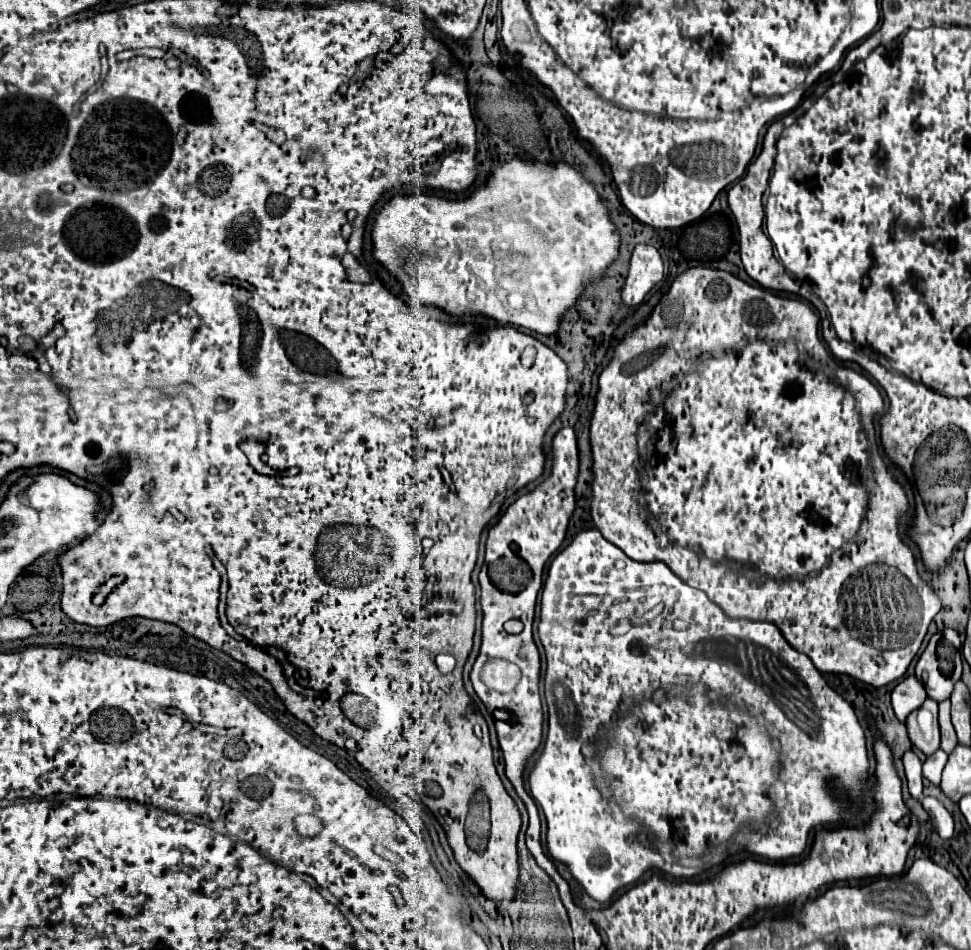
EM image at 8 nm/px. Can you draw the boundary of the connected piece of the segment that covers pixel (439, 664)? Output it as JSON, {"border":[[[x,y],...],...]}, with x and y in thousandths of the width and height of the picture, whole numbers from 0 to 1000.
{"border":[[[450,687],[450,689],[446,689],[446,698],[448,698],[448,702],[452,704],[452,708],[456,708],[456,711],[465,708],[467,695],[468,693],[464,687]]]}

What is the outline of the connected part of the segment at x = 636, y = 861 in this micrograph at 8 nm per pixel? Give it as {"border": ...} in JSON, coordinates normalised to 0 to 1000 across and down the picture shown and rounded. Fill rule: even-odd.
{"border":[[[605,557],[605,559],[598,559],[598,561],[596,561],[596,563],[594,563],[594,565],[592,565],[592,567],[590,567],[590,569],[588,569],[588,574],[584,574],[584,576],[582,576],[582,578],[580,578],[580,580],[578,580],[578,582],[576,582],[576,584],[574,584],[574,586],[572,586],[572,588],[570,588],[570,591],[567,591],[567,595],[565,595],[565,601],[563,601],[563,612],[561,612],[561,616],[559,616],[559,631],[557,631],[557,656],[555,656],[555,673],[557,673],[557,677],[559,677],[559,681],[561,681],[561,687],[563,687],[563,711],[561,711],[561,736],[563,736],[563,742],[565,742],[565,772],[563,772],[563,782],[561,782],[561,788],[559,788],[559,793],[557,793],[557,797],[555,797],[555,801],[553,801],[553,803],[551,803],[551,807],[549,807],[549,809],[547,809],[547,814],[545,814],[545,831],[547,831],[547,837],[549,837],[549,841],[551,841],[551,845],[553,845],[553,847],[557,847],[557,852],[559,852],[559,856],[561,856],[561,862],[563,862],[563,892],[565,892],[565,900],[567,900],[567,902],[570,902],[570,904],[572,904],[572,906],[580,906],[580,908],[582,908],[582,911],[584,911],[584,913],[586,913],[586,917],[588,917],[588,921],[590,921],[590,923],[592,923],[592,925],[594,925],[594,927],[596,927],[596,929],[598,929],[598,932],[600,932],[600,936],[602,936],[602,938],[605,938],[605,940],[607,940],[607,942],[609,942],[609,944],[611,944],[611,946],[613,946],[613,948],[617,948],[617,951],[627,951],[627,948],[629,948],[629,944],[631,944],[631,940],[635,940],[635,936],[640,936],[640,934],[646,934],[646,932],[648,932],[648,929],[652,929],[652,927],[656,927],[656,925],[660,925],[660,921],[662,921],[662,919],[664,919],[664,917],[666,917],[666,915],[677,915],[677,917],[679,917],[679,913],[683,913],[683,908],[687,908],[687,906],[685,906],[685,904],[683,904],[683,902],[681,902],[681,900],[677,900],[677,898],[679,898],[679,896],[677,896],[677,892],[675,892],[675,885],[673,885],[673,883],[666,883],[666,879],[662,879],[662,873],[664,873],[664,877],[668,877],[668,879],[673,879],[673,881],[675,881],[675,883],[691,883],[691,881],[693,881],[693,883],[695,883],[695,887],[697,887],[697,898],[695,898],[695,904],[701,904],[701,902],[708,902],[708,904],[718,904],[718,911],[722,911],[722,917],[725,917],[725,916],[727,916],[727,915],[729,915],[729,914],[731,914],[731,913],[733,913],[733,912],[739,912],[739,911],[743,911],[743,909],[745,909],[745,908],[747,908],[747,906],[748,906],[748,905],[750,905],[750,904],[751,904],[751,903],[752,903],[752,902],[753,902],[753,901],[755,901],[755,900],[757,900],[757,899],[753,899],[753,898],[751,898],[751,896],[749,896],[749,895],[750,895],[750,894],[748,894],[748,893],[747,893],[747,891],[746,891],[746,892],[745,892],[745,891],[743,891],[743,885],[749,885],[749,883],[751,883],[751,881],[753,881],[753,879],[755,879],[755,881],[753,881],[753,883],[751,883],[751,885],[753,885],[753,889],[755,889],[755,892],[757,892],[757,894],[769,894],[769,896],[771,896],[771,898],[778,898],[778,900],[786,900],[786,902],[790,902],[790,904],[798,904],[798,906],[800,906],[800,904],[811,904],[811,902],[817,902],[817,900],[825,900],[825,898],[827,898],[827,894],[829,894],[829,887],[831,887],[831,879],[833,879],[833,873],[835,873],[835,871],[839,871],[839,868],[846,868],[846,866],[862,866],[862,864],[872,864],[872,866],[874,866],[874,864],[876,864],[876,862],[878,862],[878,852],[876,852],[876,849],[874,849],[874,845],[872,845],[872,843],[870,843],[870,841],[872,841],[872,839],[887,839],[887,835],[889,835],[889,824],[891,824],[891,820],[893,820],[893,812],[895,812],[895,799],[893,799],[893,788],[891,788],[891,769],[889,769],[889,765],[887,765],[887,763],[885,763],[885,759],[883,759],[883,753],[881,753],[881,748],[878,748],[878,744],[876,744],[876,742],[874,742],[874,740],[872,740],[872,738],[870,738],[870,736],[868,736],[868,734],[864,734],[864,732],[862,732],[862,729],[860,729],[860,727],[858,727],[858,725],[856,725],[856,723],[854,723],[854,721],[852,721],[852,719],[850,719],[850,715],[848,715],[848,713],[846,713],[846,708],[843,708],[843,706],[841,706],[841,704],[839,704],[839,700],[837,700],[837,698],[835,698],[835,694],[833,694],[833,692],[831,692],[831,689],[827,689],[827,687],[823,687],[823,685],[819,685],[819,683],[817,683],[817,681],[815,681],[815,679],[813,679],[813,677],[811,677],[811,675],[808,675],[808,671],[806,671],[806,668],[804,668],[804,664],[800,664],[800,660],[798,660],[798,658],[796,658],[796,656],[790,656],[790,654],[769,654],[769,652],[751,652],[751,649],[747,649],[747,645],[745,645],[745,643],[743,643],[743,639],[738,639],[738,637],[736,637],[736,635],[734,635],[734,633],[730,633],[730,631],[728,631],[728,626],[726,626],[726,624],[724,624],[724,622],[720,622],[720,620],[714,620],[714,618],[710,618],[710,616],[705,616],[705,614],[703,614],[703,612],[701,612],[701,609],[699,609],[699,607],[697,607],[697,605],[695,605],[695,603],[693,603],[693,601],[691,601],[691,599],[689,599],[689,597],[687,597],[687,595],[685,595],[685,593],[681,593],[681,591],[673,591],[673,593],[658,593],[658,591],[652,591],[652,588],[648,588],[648,586],[646,586],[646,584],[644,584],[644,582],[642,582],[642,580],[640,580],[640,578],[637,578],[637,576],[633,576],[633,574],[631,574],[631,572],[627,572],[627,569],[625,569],[625,567],[621,567],[621,563],[619,563],[619,561],[617,561],[617,559],[615,559],[615,557]],[[652,612],[654,612],[654,614],[656,614],[656,612],[658,612],[658,614],[664,614],[664,616],[662,616],[662,618],[658,618],[658,624],[662,624],[662,626],[660,626],[660,631],[658,631],[658,633],[660,633],[660,635],[662,635],[662,639],[660,639],[660,645],[656,645],[656,643],[652,643],[652,639],[650,639],[650,628],[652,628],[652,626],[650,626],[650,624],[652,624],[652,622],[650,622],[650,614],[652,614]],[[640,652],[646,652],[646,654],[648,654],[648,656],[650,656],[650,662],[648,662],[648,664],[646,664],[646,666],[642,666],[642,668],[631,668],[631,662],[633,662],[633,660],[635,660],[635,658],[637,658],[637,654],[640,654]],[[637,753],[640,753],[640,759],[637,759],[637,761],[633,761],[633,767],[627,767],[627,780],[625,780],[625,776],[623,776],[623,774],[621,774],[621,767],[623,767],[623,763],[629,763],[629,761],[631,761],[631,759],[635,759],[635,757],[637,757]],[[790,763],[800,763],[800,765],[802,765],[802,767],[800,767],[800,769],[802,769],[802,772],[804,772],[804,774],[802,774],[802,782],[803,782],[803,783],[804,783],[804,789],[805,789],[805,795],[804,795],[804,796],[803,796],[803,791],[802,791],[802,789],[801,789],[801,788],[796,788],[796,786],[794,786],[794,782],[792,782],[792,776],[790,776]],[[611,778],[613,778],[613,780],[617,780],[617,778],[621,778],[621,780],[623,780],[623,786],[625,786],[625,788],[623,788],[623,791],[621,791],[621,793],[619,793],[619,805],[621,805],[621,809],[623,809],[623,812],[625,812],[625,816],[627,816],[627,818],[631,818],[631,820],[635,820],[635,822],[629,822],[629,833],[631,833],[631,837],[633,837],[633,841],[635,841],[635,845],[640,845],[640,849],[642,849],[642,856],[644,856],[644,858],[646,858],[646,860],[652,860],[652,862],[656,862],[656,864],[660,864],[660,868],[662,868],[662,871],[658,871],[658,866],[648,866],[648,864],[646,864],[646,862],[640,862],[640,864],[637,864],[637,862],[633,862],[633,856],[631,856],[631,852],[629,852],[629,847],[627,847],[627,841],[625,841],[625,837],[623,837],[623,835],[621,835],[621,833],[619,833],[619,831],[617,831],[617,828],[615,828],[615,824],[613,824],[613,814],[611,814],[611,809],[609,809],[609,803],[607,803],[607,801],[605,801],[605,799],[602,799],[602,797],[604,797],[604,798],[611,798],[611,797],[612,797],[612,796],[613,796],[613,786],[612,786],[612,783],[611,783],[611,782],[610,782],[610,781],[609,781],[609,780],[611,780]],[[802,803],[804,803],[804,805],[805,805],[805,806],[804,806],[804,812],[802,812],[802,813],[803,813],[803,816],[804,816],[804,818],[803,818],[803,819],[801,819],[801,820],[800,820],[800,822],[799,822],[799,824],[798,824],[798,825],[797,825],[797,826],[796,826],[796,822],[798,822],[798,820],[796,820],[796,809],[798,809],[798,807],[800,807],[800,805],[802,805]],[[794,826],[796,826],[796,832],[797,832],[797,838],[798,838],[798,841],[797,841],[797,842],[798,842],[798,847],[799,847],[799,849],[801,849],[801,851],[799,851],[799,854],[798,854],[798,858],[794,858],[794,856],[796,856],[796,839],[794,839]],[[788,860],[792,860],[792,864],[790,864],[790,868],[788,868],[788,871],[780,871],[780,868],[782,868],[782,866],[786,866],[786,864],[788,864]]]}

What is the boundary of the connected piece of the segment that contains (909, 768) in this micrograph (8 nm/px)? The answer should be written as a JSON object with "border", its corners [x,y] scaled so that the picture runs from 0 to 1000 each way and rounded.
{"border":[[[932,791],[930,795],[930,805],[932,805],[932,818],[934,818],[934,824],[936,824],[936,835],[942,839],[942,841],[949,841],[949,801],[946,797],[940,793],[940,791]]]}

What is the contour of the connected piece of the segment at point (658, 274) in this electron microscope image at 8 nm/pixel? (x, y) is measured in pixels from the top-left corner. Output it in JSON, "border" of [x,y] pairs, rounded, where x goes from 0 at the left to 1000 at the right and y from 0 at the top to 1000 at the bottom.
{"border":[[[656,258],[648,275],[648,289],[644,294],[640,313],[646,321],[658,321],[662,313],[683,294],[683,275],[673,258]]]}

